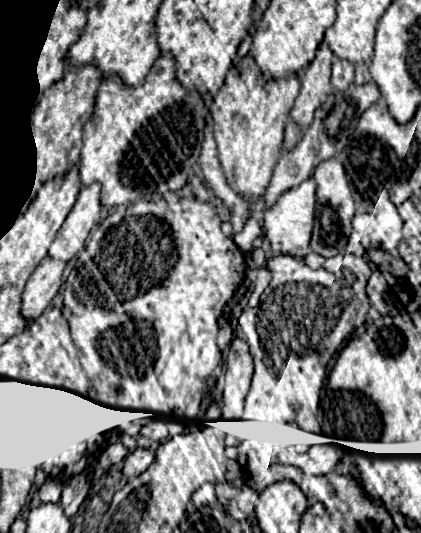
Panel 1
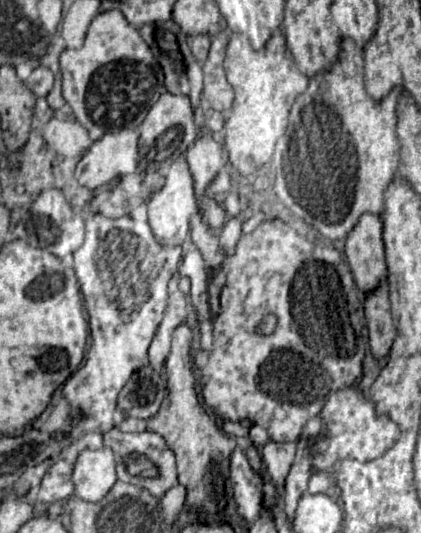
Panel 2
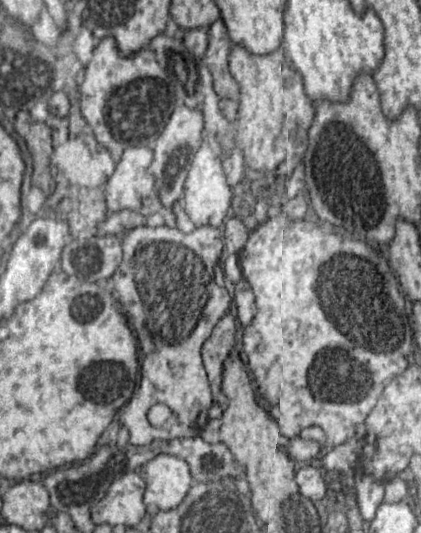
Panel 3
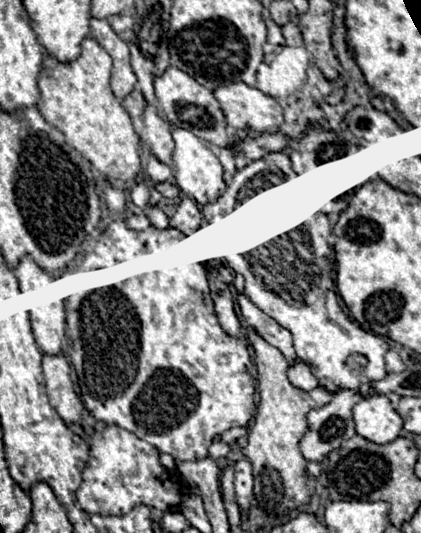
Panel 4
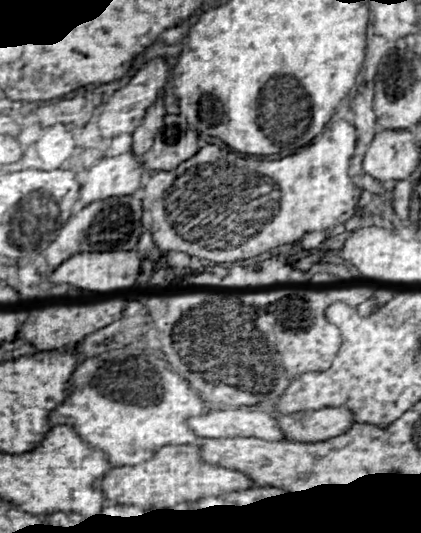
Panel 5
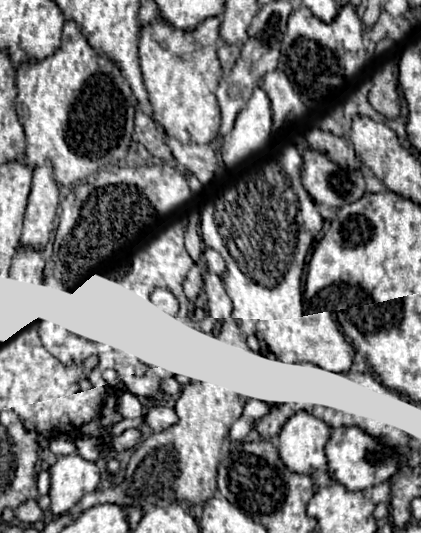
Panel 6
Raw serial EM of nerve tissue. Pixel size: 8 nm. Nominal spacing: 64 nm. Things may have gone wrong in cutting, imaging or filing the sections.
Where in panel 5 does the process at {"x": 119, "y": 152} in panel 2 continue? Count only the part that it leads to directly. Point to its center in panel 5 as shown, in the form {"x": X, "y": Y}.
{"x": 110, "y": 176}

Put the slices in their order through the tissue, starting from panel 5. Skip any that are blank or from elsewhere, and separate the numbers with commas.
5, 6, 1, 3, 4, 2

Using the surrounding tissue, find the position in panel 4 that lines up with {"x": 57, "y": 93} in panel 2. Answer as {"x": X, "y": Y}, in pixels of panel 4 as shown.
{"x": 272, "y": 27}

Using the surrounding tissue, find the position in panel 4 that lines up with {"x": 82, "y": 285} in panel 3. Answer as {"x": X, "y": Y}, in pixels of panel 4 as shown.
{"x": 358, "y": 208}

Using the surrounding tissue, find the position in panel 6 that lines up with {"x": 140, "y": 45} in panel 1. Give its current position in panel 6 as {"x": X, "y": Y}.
{"x": 46, "y": 6}

